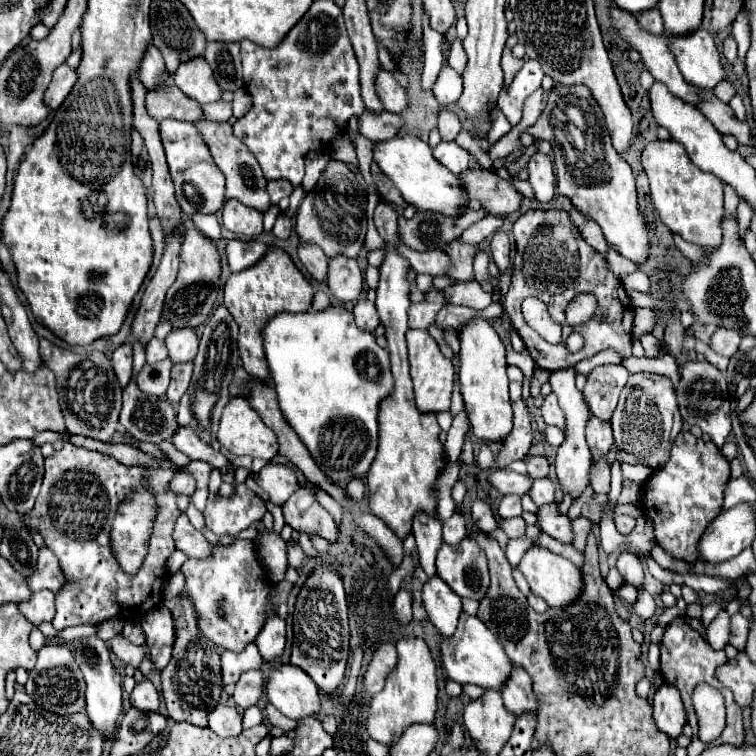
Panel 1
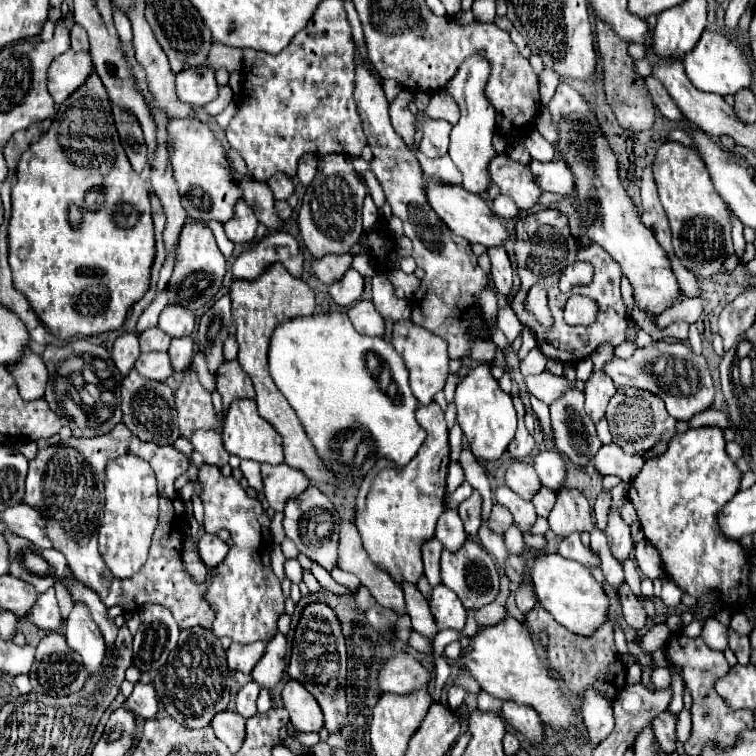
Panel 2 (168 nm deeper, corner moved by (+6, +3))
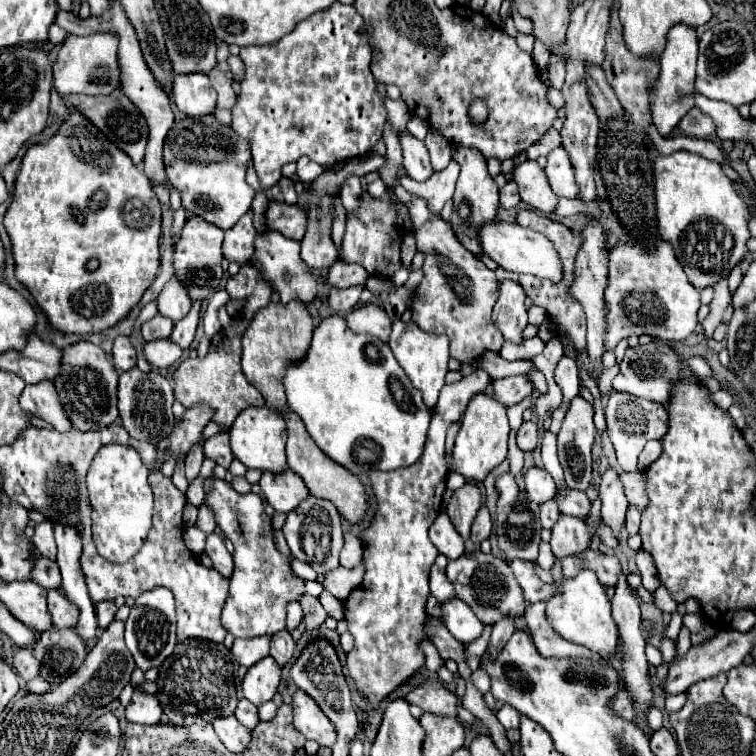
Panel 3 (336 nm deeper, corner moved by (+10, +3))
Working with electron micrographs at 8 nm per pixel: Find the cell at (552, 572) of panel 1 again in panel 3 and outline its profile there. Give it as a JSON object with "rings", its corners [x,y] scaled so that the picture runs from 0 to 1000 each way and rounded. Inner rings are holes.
{"rings":[[[770,754],[762,765],[746,765],[738,770],[738,786],[722,796],[722,812],[733,833],[749,847],[767,852],[802,873],[815,865],[815,857],[820,854],[817,828],[810,817],[802,780],[783,754]]]}

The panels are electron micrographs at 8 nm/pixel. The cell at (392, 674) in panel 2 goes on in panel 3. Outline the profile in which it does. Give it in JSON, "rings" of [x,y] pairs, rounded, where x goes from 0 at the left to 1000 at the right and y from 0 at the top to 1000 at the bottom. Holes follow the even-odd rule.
{"rings":[[[563,902],[561,907],[548,910],[537,926],[542,931],[556,934],[561,942],[571,942],[577,947],[598,947],[606,950],[606,921],[593,913],[585,902]]]}

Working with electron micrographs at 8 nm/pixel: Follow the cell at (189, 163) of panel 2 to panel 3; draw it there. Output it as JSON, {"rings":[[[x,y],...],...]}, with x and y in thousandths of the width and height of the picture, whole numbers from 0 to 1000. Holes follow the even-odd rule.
{"rings":[[[283,151],[267,153],[267,156],[241,156],[230,161],[225,169],[220,185],[217,185],[217,222],[220,222],[220,238],[225,246],[230,246],[241,257],[241,272],[254,286],[267,286],[270,291],[286,296],[294,304],[307,302],[317,286],[323,286],[331,278],[336,251],[325,241],[325,220],[333,212],[331,201],[331,185],[312,177],[304,167],[294,167]]]}

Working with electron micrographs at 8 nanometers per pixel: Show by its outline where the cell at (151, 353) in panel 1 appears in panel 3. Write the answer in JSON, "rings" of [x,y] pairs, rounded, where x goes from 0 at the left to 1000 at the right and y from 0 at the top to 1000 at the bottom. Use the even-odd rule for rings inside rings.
{"rings":[[[206,415],[204,421],[198,421],[188,429],[188,442],[190,442],[193,452],[222,447],[228,442],[228,431],[230,431],[230,426],[225,421],[220,421],[214,415]]]}

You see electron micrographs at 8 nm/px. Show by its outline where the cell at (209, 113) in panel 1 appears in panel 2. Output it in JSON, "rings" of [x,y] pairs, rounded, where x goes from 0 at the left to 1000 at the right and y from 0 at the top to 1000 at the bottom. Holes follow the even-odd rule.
{"rings":[[[294,114],[288,130],[286,130],[280,138],[272,138],[270,146],[272,146],[272,151],[286,153],[286,151],[291,151],[291,148],[304,138],[304,132],[307,132],[307,119],[304,119],[304,114]]]}

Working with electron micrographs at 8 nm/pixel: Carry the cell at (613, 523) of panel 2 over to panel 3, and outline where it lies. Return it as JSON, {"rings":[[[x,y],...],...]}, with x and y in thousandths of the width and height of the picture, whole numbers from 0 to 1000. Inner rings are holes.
{"rings":[[[807,616],[794,635],[794,659],[796,659],[796,685],[810,698],[812,709],[823,704],[825,683],[831,664],[825,656],[825,640],[817,632],[817,624]]]}

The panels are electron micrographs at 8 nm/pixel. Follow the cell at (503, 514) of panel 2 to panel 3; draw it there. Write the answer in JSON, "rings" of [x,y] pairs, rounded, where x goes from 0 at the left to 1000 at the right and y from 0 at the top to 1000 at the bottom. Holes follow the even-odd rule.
{"rings":[[[635,669],[627,690],[624,690],[624,701],[622,701],[622,714],[627,720],[635,720],[638,714],[643,714],[651,706],[651,683],[646,677],[643,669]]]}

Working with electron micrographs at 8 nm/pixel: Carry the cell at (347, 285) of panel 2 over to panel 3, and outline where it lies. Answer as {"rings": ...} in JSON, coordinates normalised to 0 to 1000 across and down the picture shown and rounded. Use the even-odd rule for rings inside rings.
{"rings":[[[466,378],[466,381],[458,381],[458,384],[437,384],[437,394],[434,394],[434,402],[442,413],[463,413],[474,397],[476,397],[476,389],[479,389],[481,381],[474,381],[474,378]]]}

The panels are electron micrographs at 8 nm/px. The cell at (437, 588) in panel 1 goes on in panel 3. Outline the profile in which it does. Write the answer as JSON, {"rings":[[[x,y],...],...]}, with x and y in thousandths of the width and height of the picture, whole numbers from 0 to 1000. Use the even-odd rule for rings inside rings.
{"rings":[[[601,791],[598,796],[590,796],[585,802],[585,812],[587,812],[590,831],[611,852],[622,852],[624,847],[635,844],[640,825],[627,815],[622,802],[616,802],[611,794]]]}

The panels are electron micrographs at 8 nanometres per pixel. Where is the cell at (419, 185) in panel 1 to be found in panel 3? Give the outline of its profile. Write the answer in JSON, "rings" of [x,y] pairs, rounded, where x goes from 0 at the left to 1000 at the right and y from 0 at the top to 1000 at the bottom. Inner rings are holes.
{"rings":[[[653,294],[653,299],[640,299],[638,310],[640,310],[638,312],[640,336],[653,341],[659,347],[659,352],[664,352],[667,357],[685,360],[685,362],[704,362],[709,368],[728,370],[733,376],[738,376],[743,370],[746,362],[743,362],[743,347],[738,341],[738,333],[733,328],[733,323],[714,307],[690,302],[677,294]]]}

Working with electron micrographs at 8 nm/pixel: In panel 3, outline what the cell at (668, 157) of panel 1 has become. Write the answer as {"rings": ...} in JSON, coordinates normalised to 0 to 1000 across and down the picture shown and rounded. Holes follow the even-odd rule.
{"rings":[[[892,201],[865,217],[868,283],[873,315],[892,325],[892,336],[921,381],[944,378],[989,339],[992,272],[974,254],[950,214],[926,204]]]}

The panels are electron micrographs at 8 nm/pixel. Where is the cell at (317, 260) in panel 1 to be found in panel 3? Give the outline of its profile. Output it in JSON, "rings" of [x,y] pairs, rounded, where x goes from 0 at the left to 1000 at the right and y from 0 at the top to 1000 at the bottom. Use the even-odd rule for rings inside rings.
{"rings":[[[444,347],[434,360],[434,376],[442,381],[463,381],[463,378],[481,378],[489,362],[476,349],[455,349]]]}

